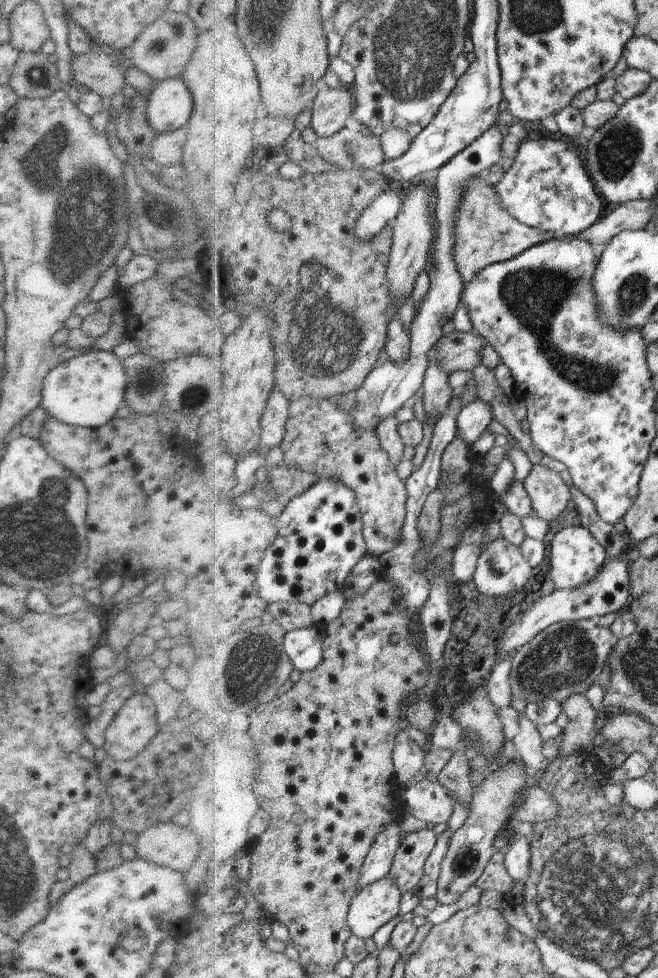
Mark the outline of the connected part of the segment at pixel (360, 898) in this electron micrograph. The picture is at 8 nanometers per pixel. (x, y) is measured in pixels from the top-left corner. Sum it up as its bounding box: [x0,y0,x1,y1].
[349,874,404,940]

